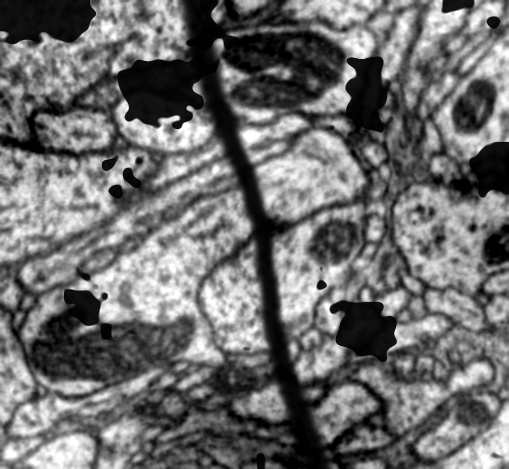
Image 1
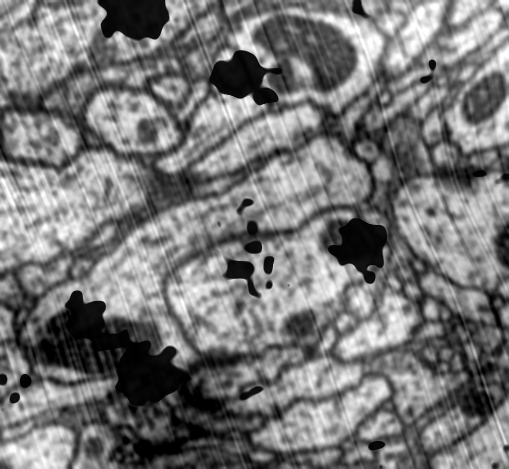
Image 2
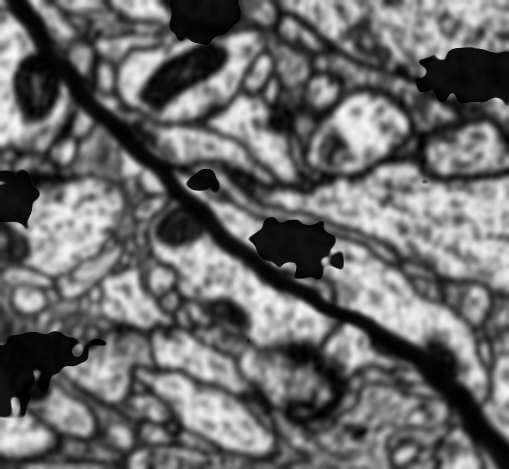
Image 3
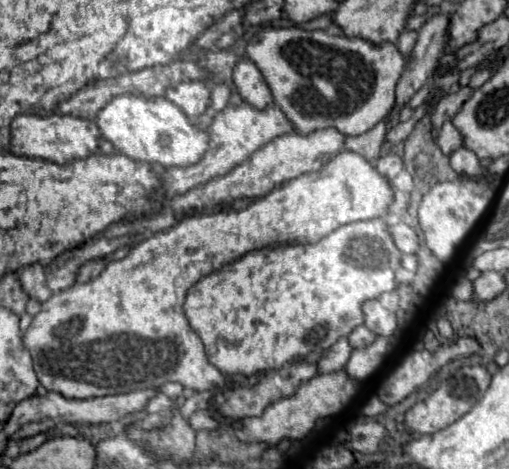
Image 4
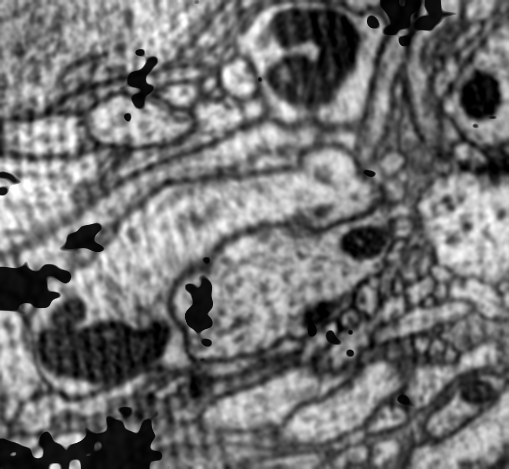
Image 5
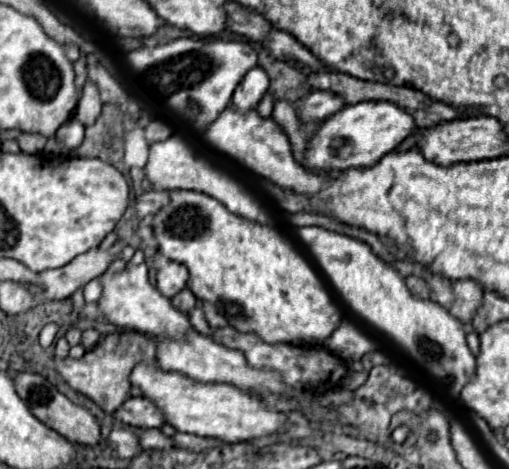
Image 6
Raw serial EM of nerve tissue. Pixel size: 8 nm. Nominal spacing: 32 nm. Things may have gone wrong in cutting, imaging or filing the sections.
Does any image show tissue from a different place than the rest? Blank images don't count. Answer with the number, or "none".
none

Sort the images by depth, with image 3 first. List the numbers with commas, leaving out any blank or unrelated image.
3, 6, 2, 4, 1, 5

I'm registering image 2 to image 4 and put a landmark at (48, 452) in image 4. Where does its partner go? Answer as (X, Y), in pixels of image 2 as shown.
(37, 438)

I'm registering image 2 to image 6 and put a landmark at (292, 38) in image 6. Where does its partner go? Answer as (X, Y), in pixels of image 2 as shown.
(193, 23)

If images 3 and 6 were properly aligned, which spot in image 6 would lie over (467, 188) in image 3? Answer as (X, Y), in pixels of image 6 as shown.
(468, 171)

